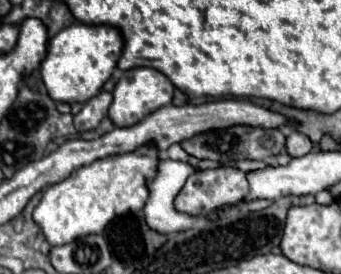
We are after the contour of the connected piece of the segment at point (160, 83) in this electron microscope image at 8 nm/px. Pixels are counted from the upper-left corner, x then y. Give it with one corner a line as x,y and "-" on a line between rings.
153,68
127,70
113,90
113,102
109,106
109,118
115,126
133,126
133,124
141,122
141,118
145,118
145,114
151,114
153,110
171,104
173,90
175,88
169,82
169,78
165,78
159,70
153,70

